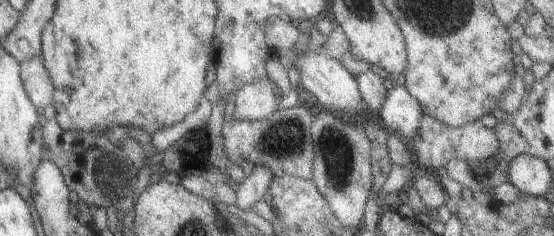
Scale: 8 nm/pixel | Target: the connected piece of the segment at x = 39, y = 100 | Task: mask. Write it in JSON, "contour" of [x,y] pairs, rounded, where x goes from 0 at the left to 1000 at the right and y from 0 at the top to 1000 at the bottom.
{"contour":[[[74,233],[42,258],[38,267],[38,352],[42,352],[42,386],[49,403],[49,419],[56,428],[56,445],[63,445],[67,462],[81,462],[85,445],[96,436],[96,343],[78,275]]]}

